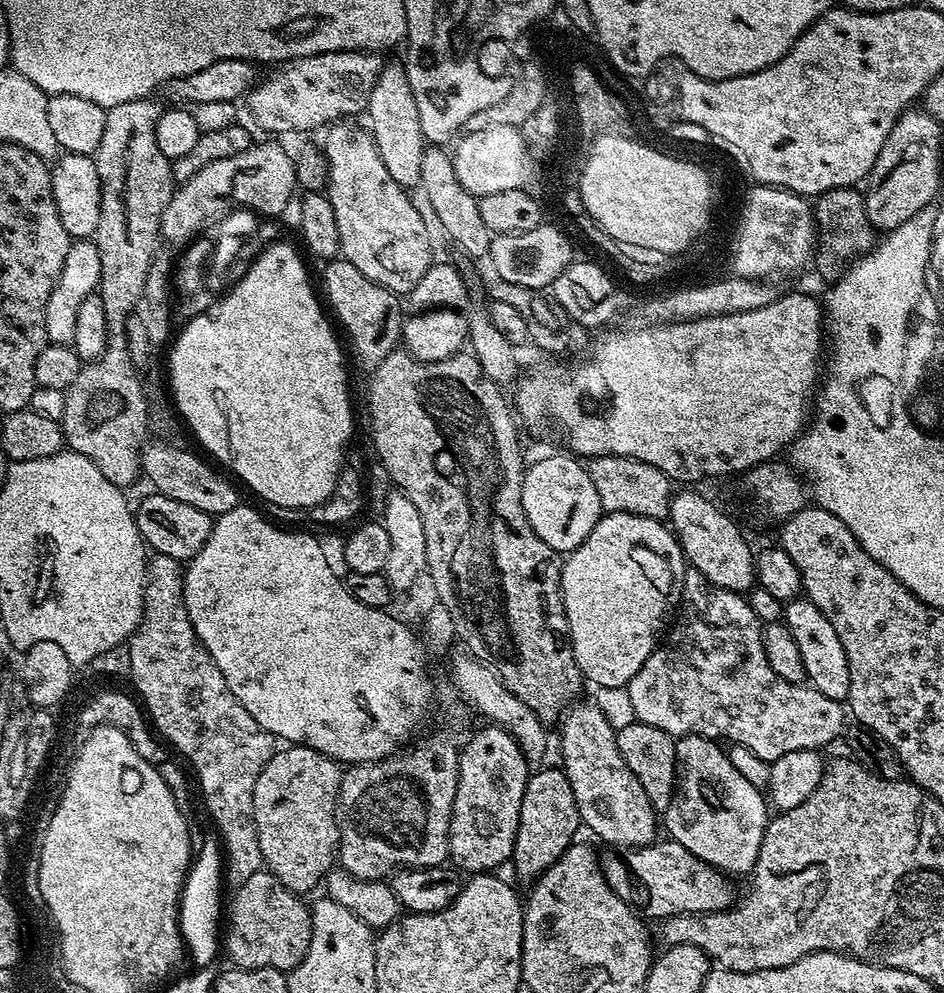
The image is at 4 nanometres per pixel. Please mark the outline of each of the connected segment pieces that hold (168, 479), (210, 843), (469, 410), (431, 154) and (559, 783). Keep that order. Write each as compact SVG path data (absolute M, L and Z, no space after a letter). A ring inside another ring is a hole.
M154 440L145 443L144 451L140 454L140 466L143 479L148 479L159 495L186 502L186 506L195 506L213 518L234 510L241 503L236 493L237 485L223 471L215 472L207 459L199 460L194 453L184 448L175 448L164 440Z
M217 837L206 839L197 849L184 880L180 898L180 933L195 967L211 966L218 952L218 936L222 934L222 886L224 887L224 854Z
M397 350L391 352L381 364L375 365L371 372L372 377L368 380L368 412L372 415L372 444L376 447L376 456L380 459L381 466L396 483L393 485L399 486L418 506L418 514L422 514L422 524L426 526L426 572L429 577L432 575L432 584L436 587L437 598L440 599L437 601L451 614L456 636L464 639L463 647L477 660L493 668L506 688L522 698L522 702L526 702L526 706L530 706L530 710L534 710L540 720L549 726L555 725L565 715L569 705L579 697L576 695L579 694L580 687L585 687L586 681L580 672L580 663L576 661L568 635L568 613L564 610L564 592L560 589L564 560L561 553L555 552L546 542L542 542L542 538L536 536L522 506L526 459L520 453L520 436L516 433L517 417L509 401L508 404L504 401L504 396L500 393L503 392L501 385L494 383L484 373L482 366L471 354L457 354L442 362L423 364L421 360L414 359L407 350Z
M440 146L425 147L422 154L422 178L419 187L424 188L424 196L432 207L438 223L444 232L458 244L468 256L487 257L492 241L492 232L486 230L486 222L482 222L482 214L478 211L478 197L470 194L462 182L458 182L458 174L454 174L454 162L451 155Z
M537 767L529 775L522 794L522 814L518 814L518 834L510 864L527 882L535 881L547 868L554 866L577 839L576 831L582 828L574 790L570 790L570 778L566 778L563 767L552 767Z

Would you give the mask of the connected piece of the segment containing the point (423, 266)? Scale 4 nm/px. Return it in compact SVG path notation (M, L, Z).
M337 122L327 129L328 137L322 142L322 149L325 158L329 164L329 178L326 187L326 195L329 202L334 206L334 219L338 222L338 238L340 239L340 256L348 260L354 266L358 266L358 270L362 270L362 274L366 274L366 278L370 278L374 282L378 282L382 286L386 286L391 292L397 294L407 294L411 292L414 286L418 286L418 282L422 278L422 274L426 274L426 270L432 267L434 257L432 257L432 236L428 233L428 224L424 221L422 213L416 209L416 204L411 200L409 193L405 189L398 186L398 182L394 182L394 178L390 178L390 173L386 171L386 166L382 162L382 158L378 154L376 144L372 141L371 131L362 129L356 125L356 122Z

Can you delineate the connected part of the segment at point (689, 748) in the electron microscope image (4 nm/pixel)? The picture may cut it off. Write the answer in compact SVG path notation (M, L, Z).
M706 736L679 737L676 740L676 763L678 808L680 804L684 829L675 833L675 840L729 877L751 873L756 867L770 819L765 793L746 782L746 778L734 768L734 762L730 762L727 751Z

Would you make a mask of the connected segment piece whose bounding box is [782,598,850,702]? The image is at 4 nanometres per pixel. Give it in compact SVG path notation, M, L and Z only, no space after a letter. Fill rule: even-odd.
M807 598L787 601L782 616L788 629L794 634L798 648L802 650L802 660L808 670L811 687L826 694L826 698L847 701L850 694L850 666L846 662L846 650L842 646L842 638L838 638L838 630L830 626L830 618L826 618L826 614L822 614L822 610Z

